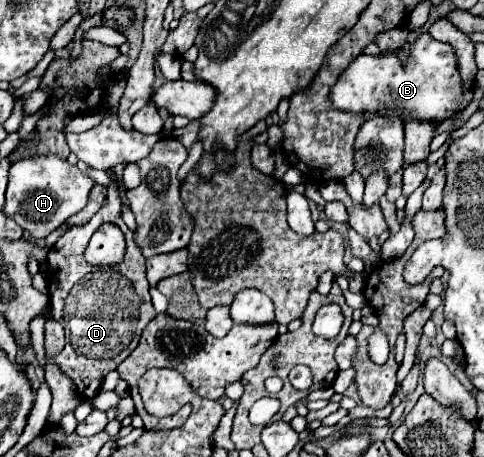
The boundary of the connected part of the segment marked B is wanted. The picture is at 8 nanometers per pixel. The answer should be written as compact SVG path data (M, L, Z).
M420 34L418 40L412 44L410 48L410 58L408 58L408 64L406 68L400 64L396 52L386 52L384 56L366 56L362 54L360 58L356 58L350 68L340 76L340 80L334 84L332 88L332 102L336 104L336 108L344 108L344 110L352 110L352 112L360 112L360 110L366 110L366 112L374 112L378 110L380 114L400 114L402 118L406 114L410 116L424 116L424 120L446 120L454 114L458 102L462 100L462 78L458 74L458 68L456 68L456 56L452 52L452 48L444 42L438 42L434 40L430 34Z

